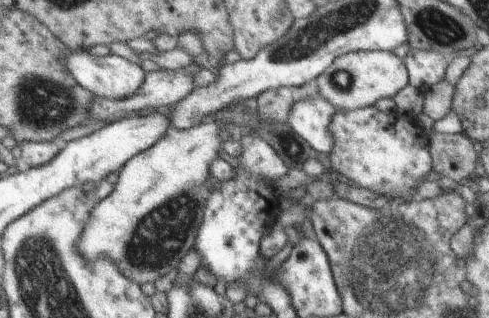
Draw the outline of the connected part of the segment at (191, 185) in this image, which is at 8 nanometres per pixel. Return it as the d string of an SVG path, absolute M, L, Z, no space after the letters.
M211 119L184 129L171 126L150 149L143 151L122 168L113 191L91 211L84 231L75 243L76 251L89 265L108 258L118 266L125 278L137 286L154 284L159 277L169 275L179 267L183 257L195 248L198 232L202 227L206 200L211 194L209 185L210 164L223 150L219 137L220 122Z

